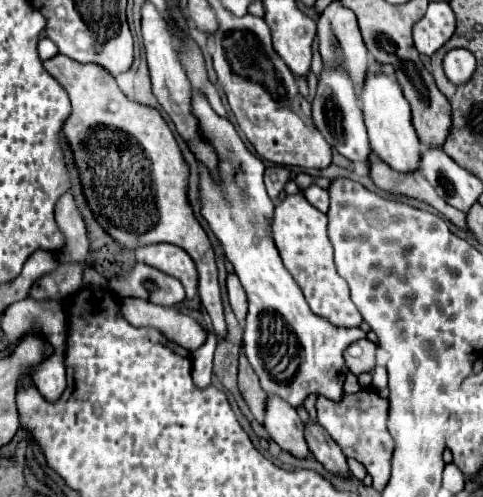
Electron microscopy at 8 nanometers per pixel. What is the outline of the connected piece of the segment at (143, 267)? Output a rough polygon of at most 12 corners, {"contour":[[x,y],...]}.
{"contour":[[146,263],[114,275],[120,297],[164,307],[184,299],[178,279]]}

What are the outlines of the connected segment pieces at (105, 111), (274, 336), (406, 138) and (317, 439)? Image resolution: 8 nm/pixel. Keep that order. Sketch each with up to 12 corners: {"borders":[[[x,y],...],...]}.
{"borders":[[[44,61],[98,223],[172,243],[226,337],[214,247],[162,115],[100,65]],[[206,97],[202,215],[248,295],[246,359],[294,409],[342,401],[366,338],[310,311],[272,245],[264,163]],[[368,73],[360,103],[374,155],[398,173],[422,147],[394,77]],[[318,423],[306,425],[312,455],[328,473],[350,479],[342,449]]]}

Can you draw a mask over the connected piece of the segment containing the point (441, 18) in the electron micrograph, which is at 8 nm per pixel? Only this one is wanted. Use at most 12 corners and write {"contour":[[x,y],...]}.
{"contour":[[430,3],[414,25],[418,53],[432,57],[456,31],[448,3]]}

